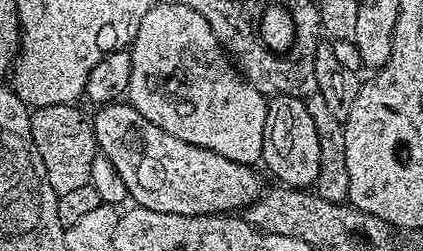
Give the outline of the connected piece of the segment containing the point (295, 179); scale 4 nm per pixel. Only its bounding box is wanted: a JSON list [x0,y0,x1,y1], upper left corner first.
[261,94,320,190]

